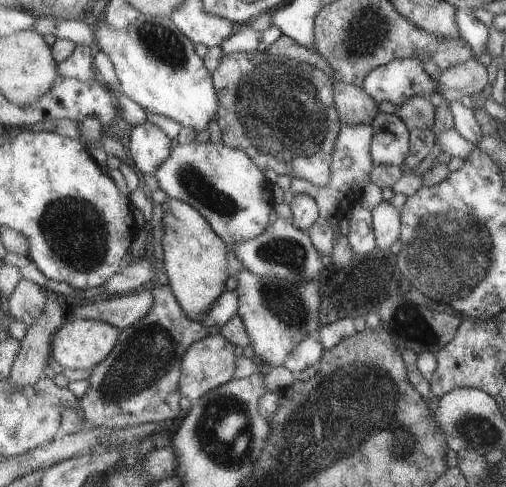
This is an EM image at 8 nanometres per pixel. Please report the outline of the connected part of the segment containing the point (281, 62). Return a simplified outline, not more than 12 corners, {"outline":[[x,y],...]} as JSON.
{"outline":[[267,52],[212,74],[221,143],[332,181],[343,123],[325,71]]}

